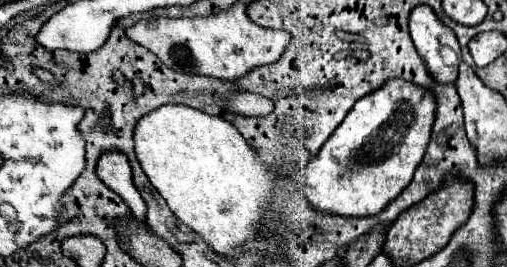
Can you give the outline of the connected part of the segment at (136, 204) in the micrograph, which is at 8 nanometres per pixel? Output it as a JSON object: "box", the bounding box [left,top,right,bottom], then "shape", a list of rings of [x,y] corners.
{"box":[96,149,146,221],"shape":[[[118,149],[104,151],[98,159],[96,173],[110,189],[114,189],[126,201],[126,205],[130,207],[130,211],[136,219],[142,221],[146,217],[146,203],[144,203],[140,191],[132,183],[130,163],[122,151],[118,151]]]}

